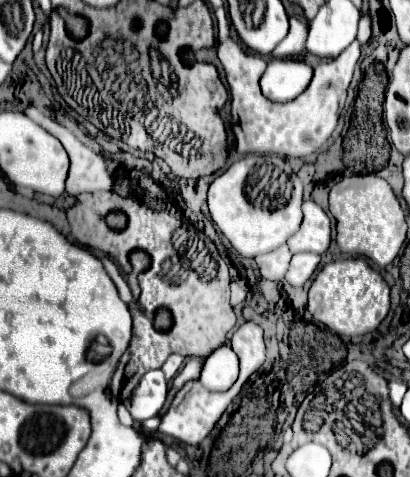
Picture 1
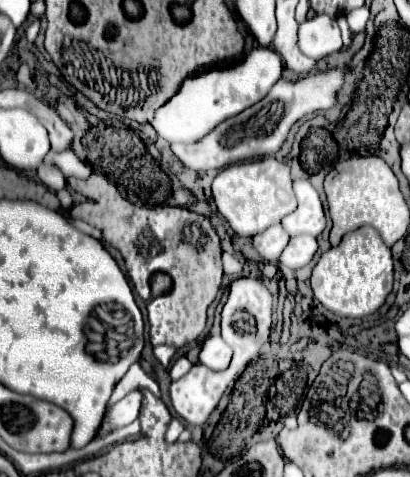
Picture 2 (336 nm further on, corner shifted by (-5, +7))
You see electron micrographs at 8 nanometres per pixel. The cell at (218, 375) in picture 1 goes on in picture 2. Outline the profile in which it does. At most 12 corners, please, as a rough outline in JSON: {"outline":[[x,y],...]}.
{"outline":[[219,335],[203,341],[199,361],[213,371],[231,363],[231,347]]}

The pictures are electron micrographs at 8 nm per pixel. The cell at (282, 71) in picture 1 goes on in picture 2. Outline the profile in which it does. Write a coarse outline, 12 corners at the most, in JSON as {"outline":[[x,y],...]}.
{"outline":[[255,47],[237,65],[187,79],[151,125],[197,143],[261,101],[283,61]]}

